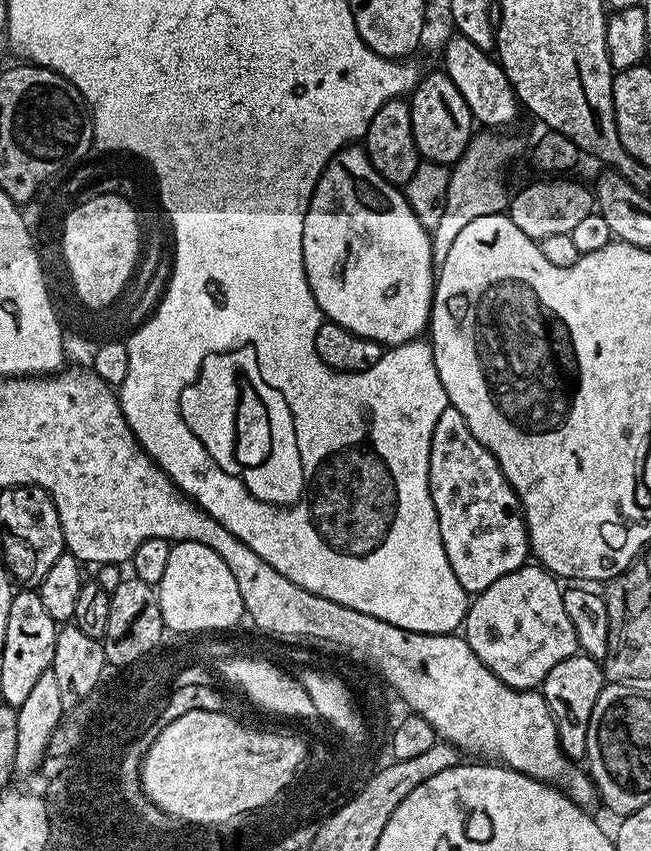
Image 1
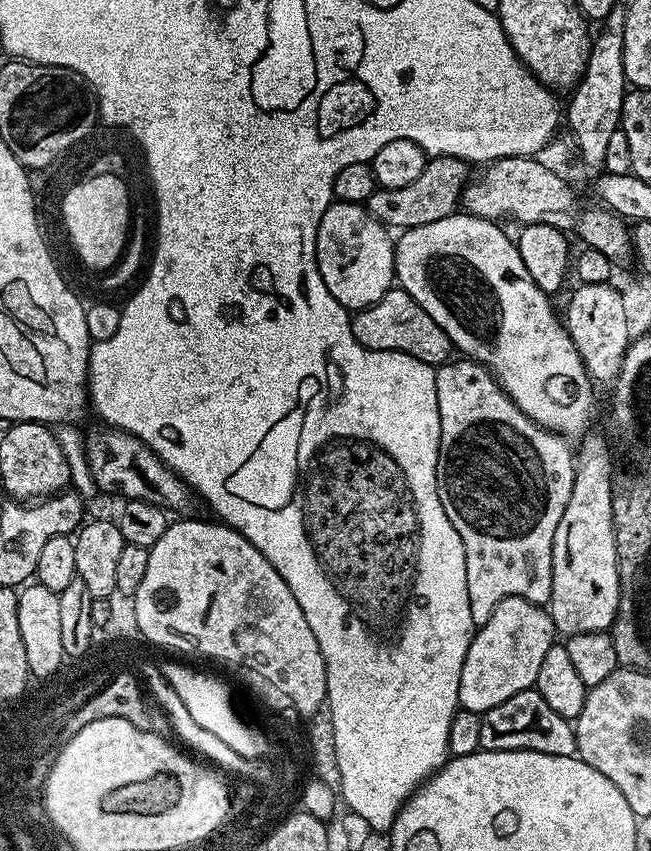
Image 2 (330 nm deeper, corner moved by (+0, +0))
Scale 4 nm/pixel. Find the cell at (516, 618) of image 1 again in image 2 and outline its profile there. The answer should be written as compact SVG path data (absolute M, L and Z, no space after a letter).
M517 596L498 602L487 622L473 631L472 641L466 650L462 678L458 682L460 708L465 712L485 712L506 702L519 691L533 687L542 658L546 658L546 650L550 650L557 636L547 607Z

